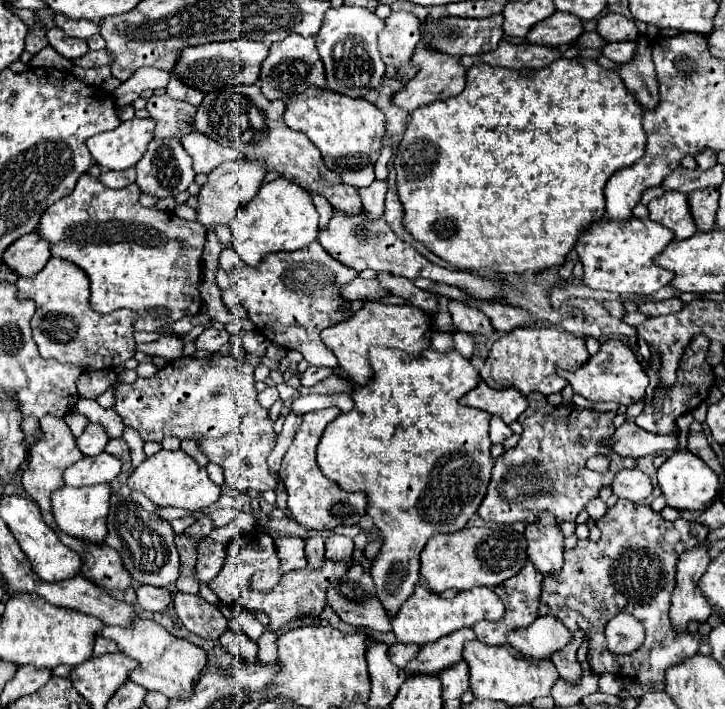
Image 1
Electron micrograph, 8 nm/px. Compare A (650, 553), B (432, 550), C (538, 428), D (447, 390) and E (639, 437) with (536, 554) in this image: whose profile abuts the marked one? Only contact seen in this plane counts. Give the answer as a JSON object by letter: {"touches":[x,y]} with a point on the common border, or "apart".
{"A":{"touches":[563,560]},"B":{"touches":[526,547]},"C":{"touches":[547,514]},"D":"apart","E":"apart"}

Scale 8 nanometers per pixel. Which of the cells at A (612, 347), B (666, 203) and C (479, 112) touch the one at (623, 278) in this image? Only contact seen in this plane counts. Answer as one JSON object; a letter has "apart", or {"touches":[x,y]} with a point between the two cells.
{"A":"apart","B":{"touches":[662,225]},"C":{"touches":[582,232]}}

